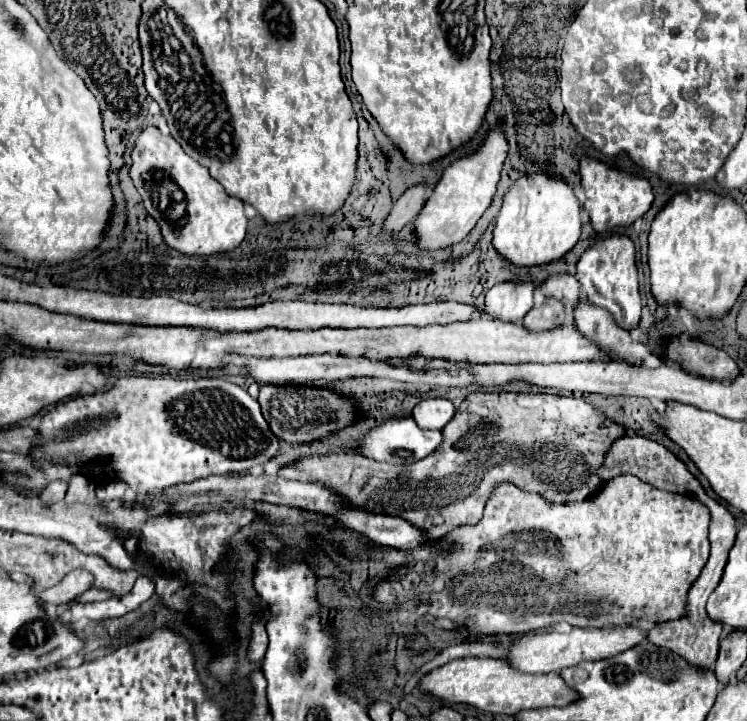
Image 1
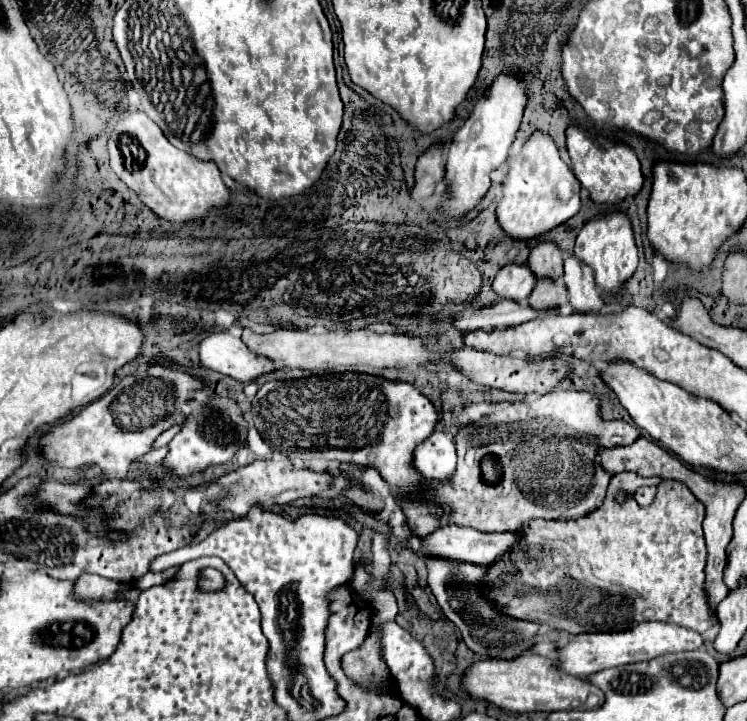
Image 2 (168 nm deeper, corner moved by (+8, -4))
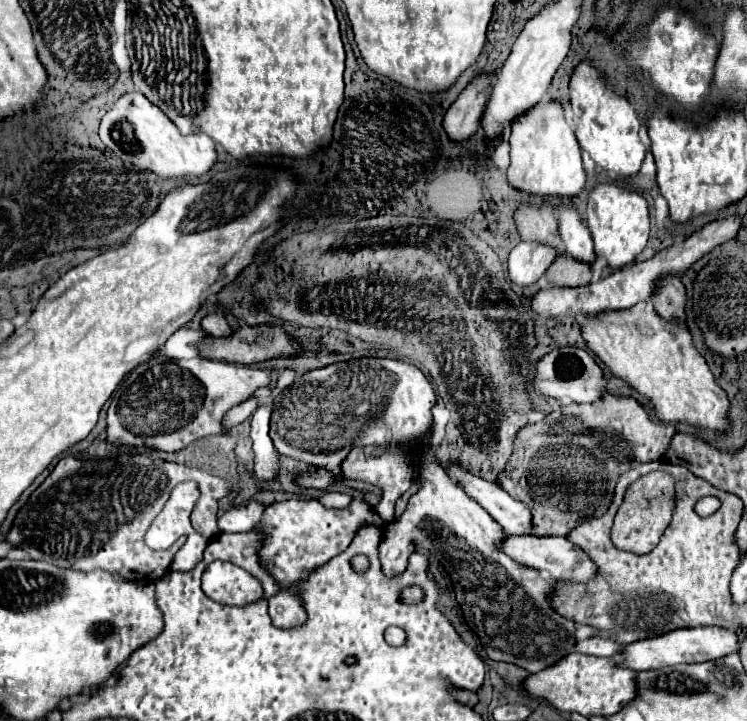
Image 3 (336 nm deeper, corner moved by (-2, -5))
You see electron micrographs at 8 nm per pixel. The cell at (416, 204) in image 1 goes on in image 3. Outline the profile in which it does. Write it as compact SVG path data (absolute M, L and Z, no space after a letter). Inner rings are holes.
M480 73L462 89L458 99L444 115L444 129L450 139L462 141L478 131L492 83L494 81L490 73Z

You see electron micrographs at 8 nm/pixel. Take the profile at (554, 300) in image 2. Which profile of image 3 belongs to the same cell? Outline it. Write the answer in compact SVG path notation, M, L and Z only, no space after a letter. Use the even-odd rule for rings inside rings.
M562 251L548 267L548 281L552 285L578 287L578 285L586 285L592 279L592 271L594 271L594 265L572 259Z

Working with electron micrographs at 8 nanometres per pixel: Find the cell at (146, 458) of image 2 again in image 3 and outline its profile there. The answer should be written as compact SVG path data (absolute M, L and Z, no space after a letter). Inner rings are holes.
M252 398L248 401L233 407L223 417L222 425L225 429L231 430L233 427L245 421L257 408L257 399Z

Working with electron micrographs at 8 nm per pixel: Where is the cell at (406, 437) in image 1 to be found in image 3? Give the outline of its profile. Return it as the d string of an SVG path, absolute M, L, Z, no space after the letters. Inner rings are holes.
M452 463L452 473L460 483L464 483L464 491L478 501L508 535L534 535L532 513L522 501L512 499L496 483L488 483L476 475L470 475L460 463Z

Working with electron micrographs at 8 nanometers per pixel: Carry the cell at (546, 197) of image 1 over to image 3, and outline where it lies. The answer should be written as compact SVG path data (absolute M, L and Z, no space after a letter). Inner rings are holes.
M548 99L522 113L512 123L510 133L510 167L508 181L512 187L522 189L530 195L570 199L580 193L586 183L586 173L580 159L580 145L574 131L564 119L564 109L558 101Z

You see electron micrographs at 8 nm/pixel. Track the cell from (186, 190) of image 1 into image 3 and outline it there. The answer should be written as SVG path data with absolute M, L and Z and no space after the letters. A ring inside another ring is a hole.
M140 91L124 93L112 103L100 121L100 139L124 163L154 171L160 179L194 179L208 173L216 161L214 141L206 133L182 135L178 127L164 115L164 111L150 103Z

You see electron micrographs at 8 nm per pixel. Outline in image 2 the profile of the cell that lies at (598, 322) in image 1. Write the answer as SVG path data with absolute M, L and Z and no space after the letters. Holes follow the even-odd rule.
M568 254L564 258L564 276L562 276L568 296L570 296L570 306L578 314L598 314L604 310L604 300L600 298L596 284L592 282L592 270L584 266L582 262L576 262L574 254Z

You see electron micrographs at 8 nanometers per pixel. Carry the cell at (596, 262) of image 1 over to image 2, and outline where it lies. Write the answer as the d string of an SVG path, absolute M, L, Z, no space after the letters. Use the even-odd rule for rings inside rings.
M614 212L590 220L576 238L574 254L582 264L592 268L596 286L600 288L604 298L612 298L614 294L618 294L624 288L624 284L634 276L638 266L638 252L636 252L634 234L628 216Z

